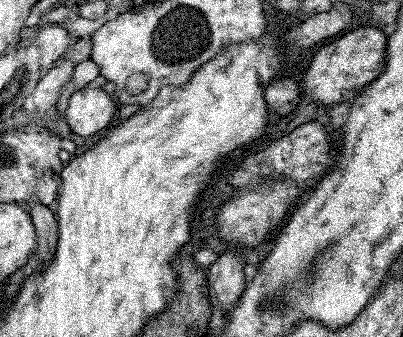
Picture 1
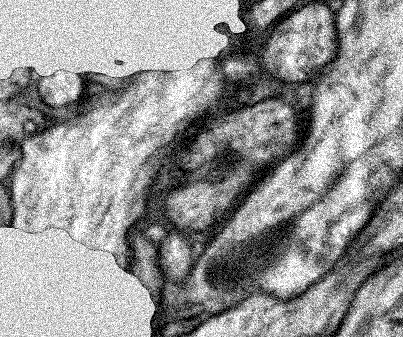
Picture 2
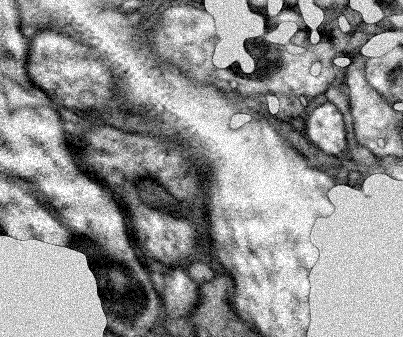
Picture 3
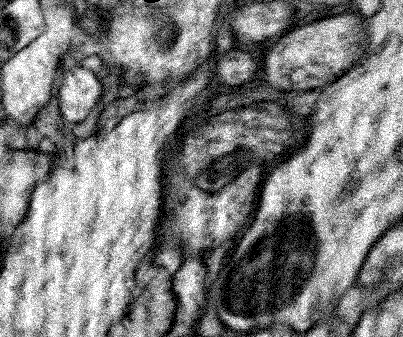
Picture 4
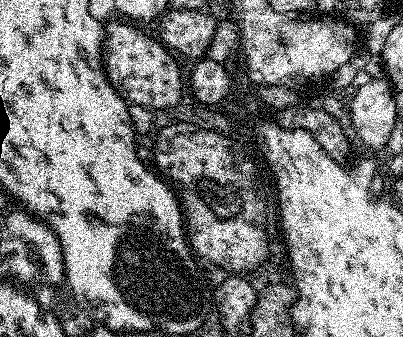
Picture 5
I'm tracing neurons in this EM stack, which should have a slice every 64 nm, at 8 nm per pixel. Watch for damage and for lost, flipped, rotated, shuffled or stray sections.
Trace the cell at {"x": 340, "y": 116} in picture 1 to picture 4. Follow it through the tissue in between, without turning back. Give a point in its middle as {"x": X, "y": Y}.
{"x": 306, "y": 104}

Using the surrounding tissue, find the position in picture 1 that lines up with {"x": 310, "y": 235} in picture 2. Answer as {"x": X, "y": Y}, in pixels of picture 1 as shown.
{"x": 354, "y": 257}

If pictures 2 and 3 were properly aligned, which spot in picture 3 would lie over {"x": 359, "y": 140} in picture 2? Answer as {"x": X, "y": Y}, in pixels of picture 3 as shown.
{"x": 13, "y": 159}

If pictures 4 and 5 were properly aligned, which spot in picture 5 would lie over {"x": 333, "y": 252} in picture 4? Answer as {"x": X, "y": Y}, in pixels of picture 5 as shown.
{"x": 97, "y": 251}

